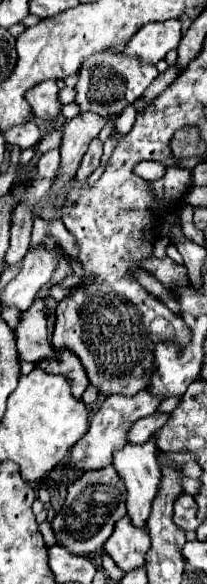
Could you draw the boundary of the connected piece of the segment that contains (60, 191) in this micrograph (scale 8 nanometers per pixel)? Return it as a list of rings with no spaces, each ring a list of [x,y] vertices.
[[[78,115],[74,119],[64,121],[62,125],[62,145],[60,145],[60,167],[56,173],[56,179],[52,183],[52,205],[56,205],[56,201],[60,201],[68,187],[70,181],[76,177],[76,171],[80,167],[82,155],[88,149],[88,143],[98,137],[100,129],[106,125],[108,119],[98,119],[98,115]]]

